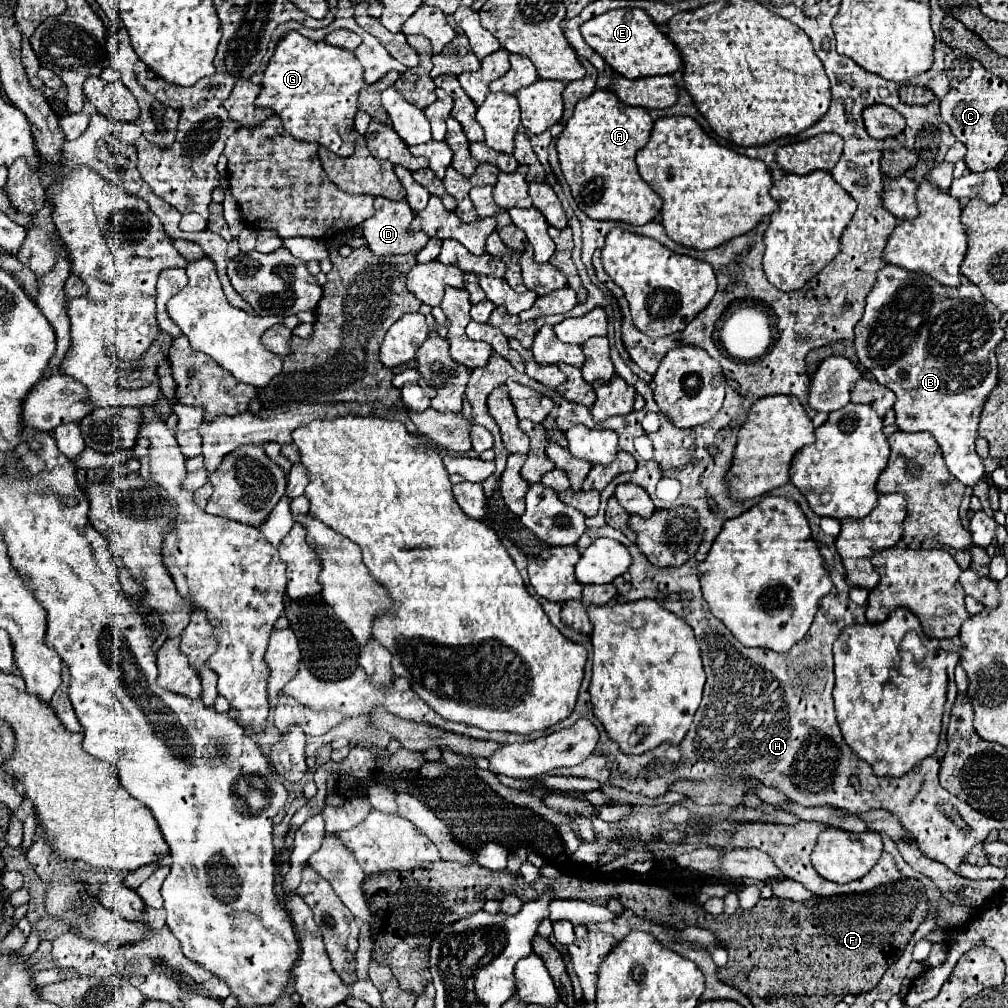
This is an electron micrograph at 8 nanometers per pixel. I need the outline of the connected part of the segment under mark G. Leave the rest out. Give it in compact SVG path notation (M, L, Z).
M289 31L277 43L267 63L255 105L279 115L285 131L293 139L315 141L337 157L349 157L355 143L351 131L357 113L357 95L363 87L363 67L351 51L327 45L325 41L311 41L297 31Z

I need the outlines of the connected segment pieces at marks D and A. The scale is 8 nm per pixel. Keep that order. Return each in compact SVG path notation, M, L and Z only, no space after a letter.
M377 197L375 213L363 223L363 237L367 247L377 257L383 255L403 255L403 253L419 253L429 237L423 231L409 233L409 225L415 213L407 205L407 201L391 201Z
M595 89L591 97L575 105L573 115L557 139L557 153L577 207L591 219L643 225L659 213L661 197L643 183L635 165L635 153L647 145L651 127L653 119L643 107L621 103L611 89Z

